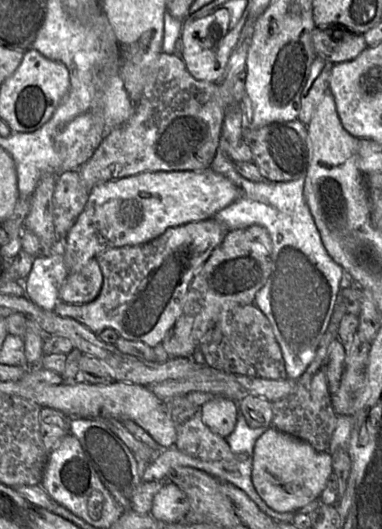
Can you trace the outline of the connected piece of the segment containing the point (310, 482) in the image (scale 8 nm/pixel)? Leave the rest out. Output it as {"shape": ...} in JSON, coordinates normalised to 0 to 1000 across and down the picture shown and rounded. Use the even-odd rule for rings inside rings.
{"shape":[[[715,807],[688,819],[668,837],[660,911],[696,953],[725,968],[772,968],[832,943],[869,892],[869,862],[861,854],[827,853],[801,834]]]}

